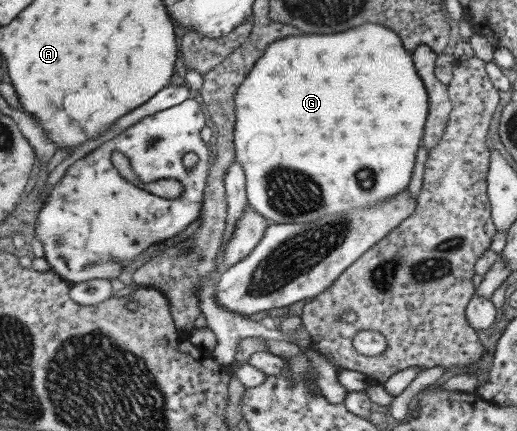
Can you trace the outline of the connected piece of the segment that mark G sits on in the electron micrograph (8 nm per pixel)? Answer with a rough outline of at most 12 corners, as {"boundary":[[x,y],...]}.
{"boundary":[[398,32],[274,41],[236,162],[277,224],[411,183],[430,95]]}

